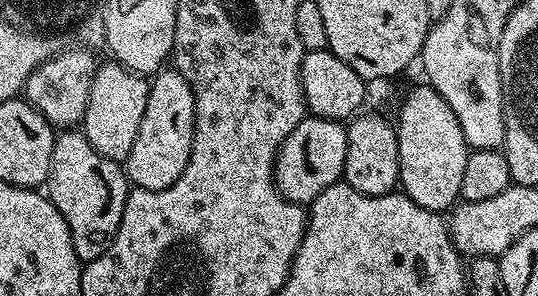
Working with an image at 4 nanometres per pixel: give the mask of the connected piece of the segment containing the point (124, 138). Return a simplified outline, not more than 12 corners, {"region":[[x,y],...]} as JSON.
{"region":[[116,61],[98,65],[83,133],[124,163],[149,82]]}

